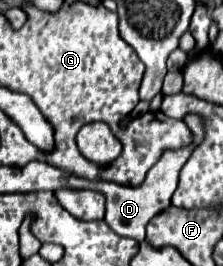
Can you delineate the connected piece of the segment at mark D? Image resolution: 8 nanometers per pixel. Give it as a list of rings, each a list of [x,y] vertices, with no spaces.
[[[186,116],[184,118],[186,126],[192,132],[192,144],[182,146],[178,150],[172,152],[164,152],[162,162],[158,162],[158,166],[152,166],[144,184],[138,188],[130,188],[130,186],[122,186],[122,184],[112,184],[112,182],[96,182],[96,180],[86,180],[86,186],[74,186],[74,188],[86,188],[86,190],[98,190],[106,196],[105,216],[104,220],[112,230],[116,230],[116,234],[126,236],[126,238],[134,238],[136,242],[142,242],[146,238],[146,224],[160,212],[164,212],[170,206],[170,198],[178,186],[178,174],[182,170],[182,166],[186,164],[186,160],[190,158],[192,150],[202,144],[202,136],[204,136],[204,128],[202,128],[202,120],[198,120],[198,116]]]

